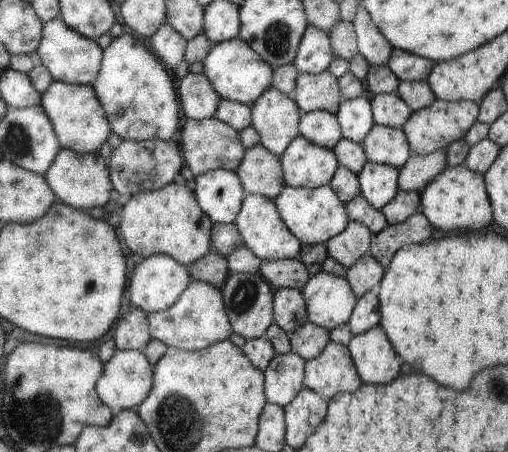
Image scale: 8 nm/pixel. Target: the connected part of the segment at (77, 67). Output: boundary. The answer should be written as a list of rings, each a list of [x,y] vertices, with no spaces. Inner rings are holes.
[[[60,16],[45,22],[42,44],[36,54],[40,64],[45,65],[53,74],[54,81],[87,86],[92,86],[98,78],[102,60],[105,58],[105,52],[98,46],[96,40],[75,32]]]

